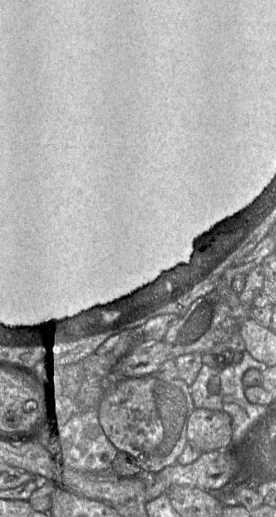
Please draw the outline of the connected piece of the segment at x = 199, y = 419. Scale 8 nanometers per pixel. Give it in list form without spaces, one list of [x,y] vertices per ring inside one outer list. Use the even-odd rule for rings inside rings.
[[[195,408],[188,419],[187,441],[193,442],[202,453],[218,450],[233,450],[231,416],[224,411]]]

